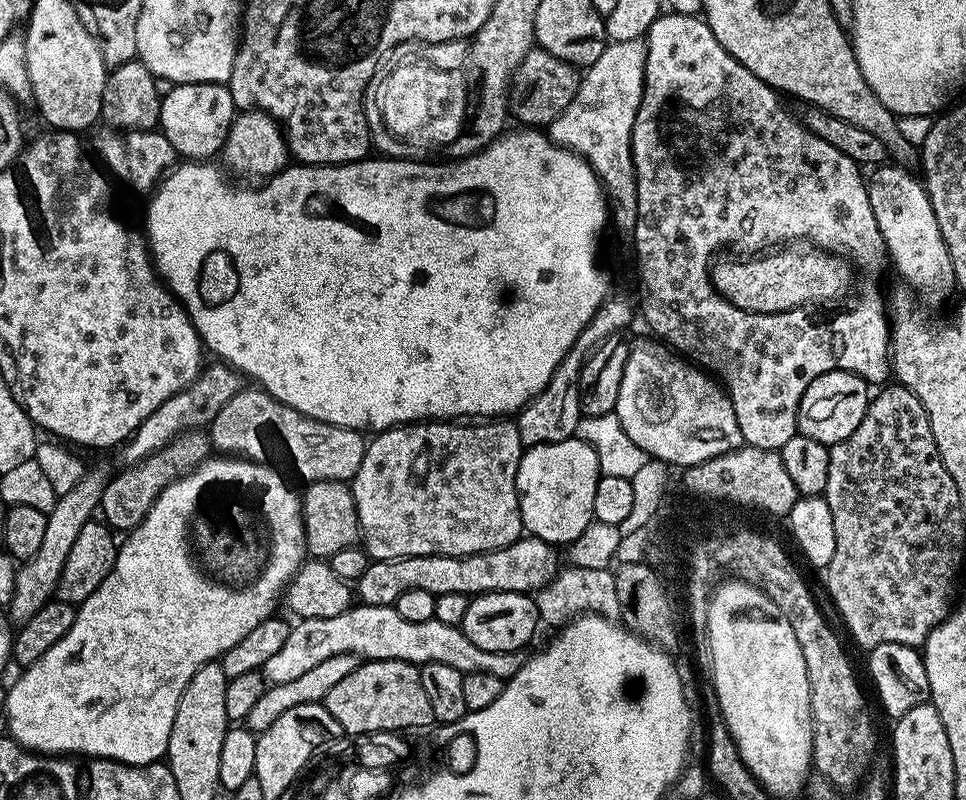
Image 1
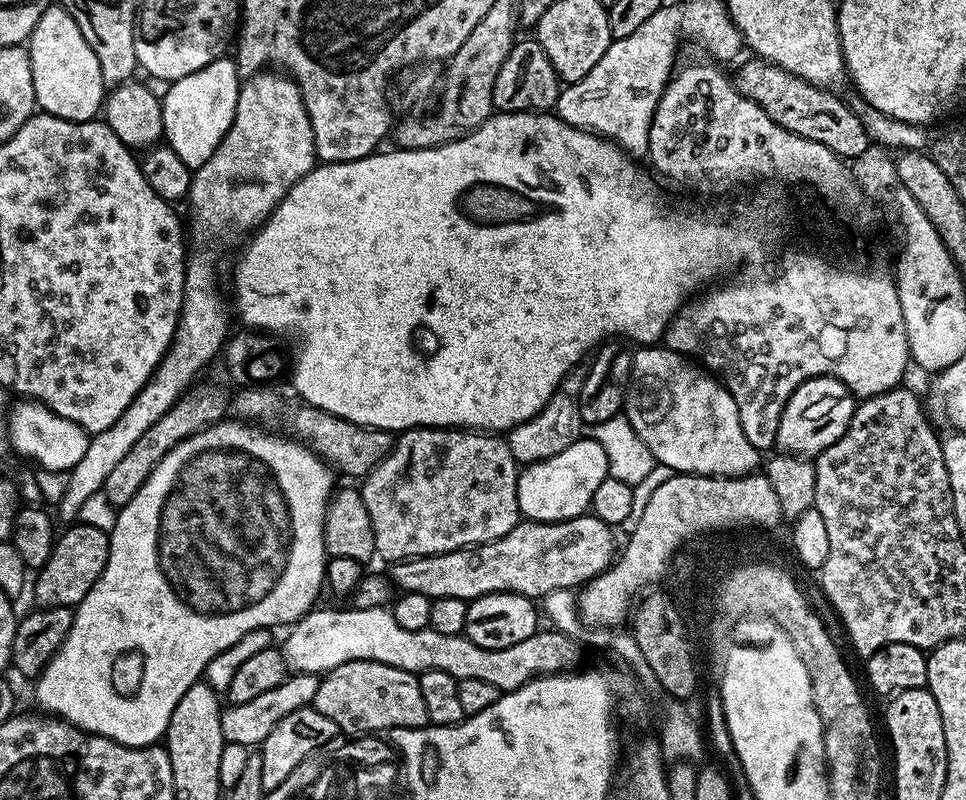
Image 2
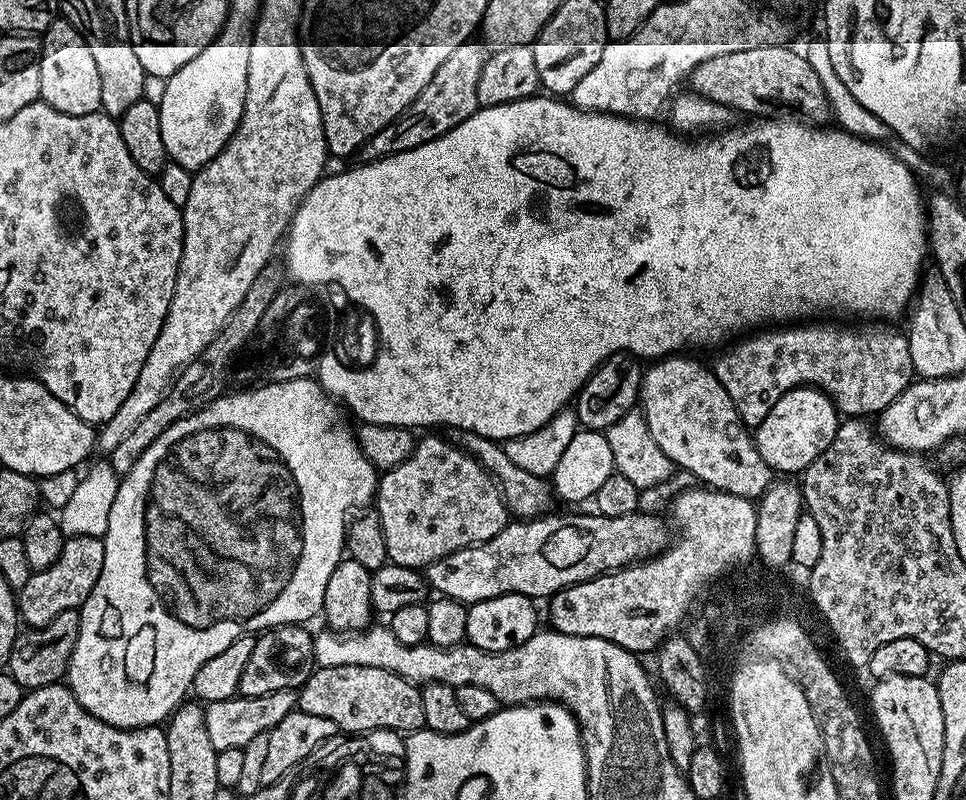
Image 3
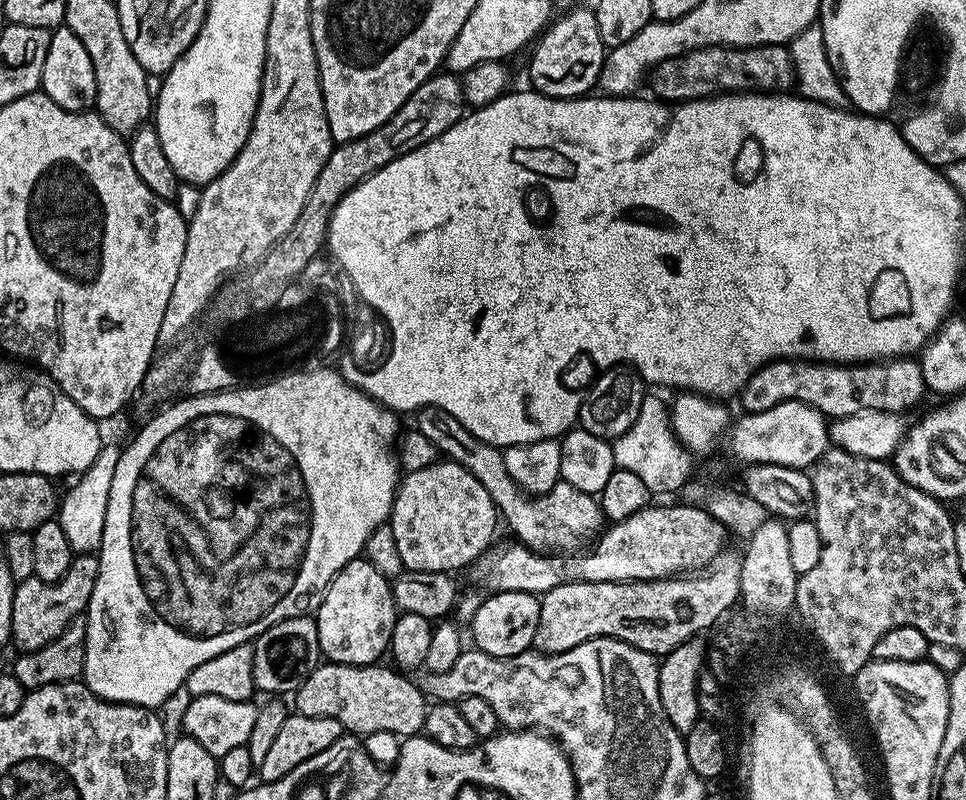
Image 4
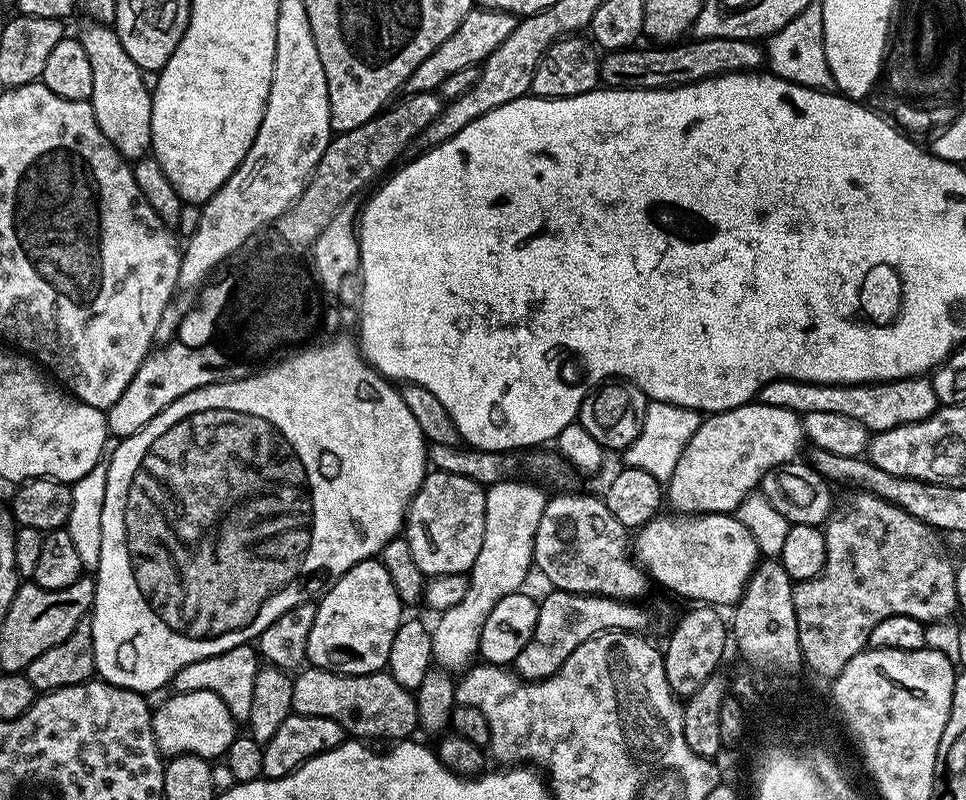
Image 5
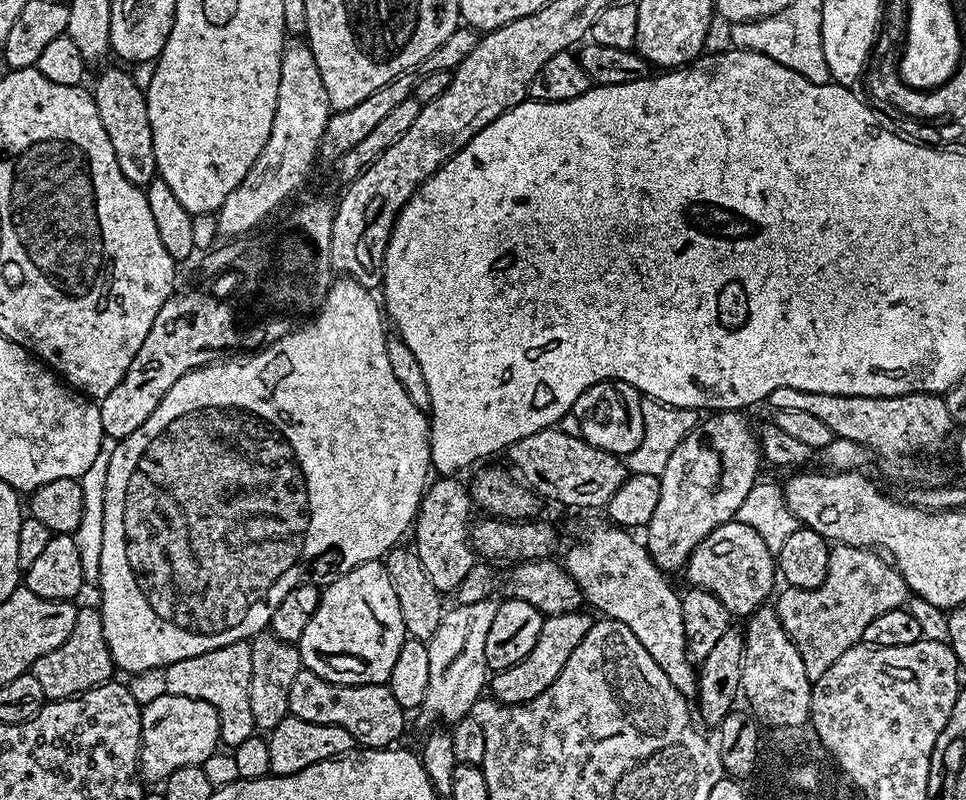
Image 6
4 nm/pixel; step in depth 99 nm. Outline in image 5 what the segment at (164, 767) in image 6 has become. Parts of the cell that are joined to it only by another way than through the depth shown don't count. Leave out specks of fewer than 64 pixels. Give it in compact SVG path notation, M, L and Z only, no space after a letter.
M194 690L193 692L177 691L160 709L152 712L152 729L156 735L156 742L161 746L167 744L180 744L179 751L190 756L201 756L202 759L212 762L215 756L223 757L228 748L235 742L238 735L233 709L218 694L206 690Z

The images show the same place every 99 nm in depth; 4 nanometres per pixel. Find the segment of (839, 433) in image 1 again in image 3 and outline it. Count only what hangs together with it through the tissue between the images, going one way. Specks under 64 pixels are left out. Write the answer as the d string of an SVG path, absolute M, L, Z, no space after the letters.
M811 386L795 388L774 402L774 410L770 410L754 430L756 449L773 473L800 474L818 458L818 454L822 454L822 450L826 450L826 446L830 446L830 442L834 442L841 423L841 413L836 411L825 392Z

